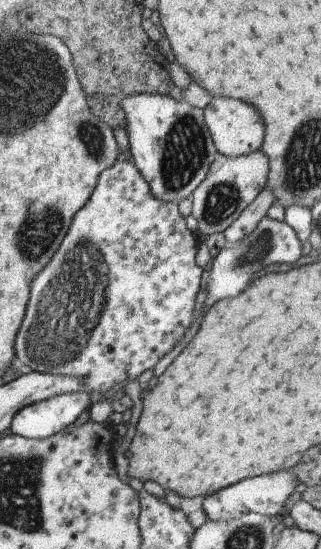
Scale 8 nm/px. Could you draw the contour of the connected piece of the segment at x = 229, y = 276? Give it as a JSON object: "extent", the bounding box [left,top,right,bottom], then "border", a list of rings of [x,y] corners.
{"extent":[201,216,302,309],"border":[[[266,216],[259,220],[256,228],[234,245],[226,245],[211,262],[207,297],[201,309],[206,309],[215,302],[235,297],[242,289],[247,288],[255,275],[263,274],[269,263],[287,263],[291,265],[301,256],[302,242],[284,221],[270,220]]]}

